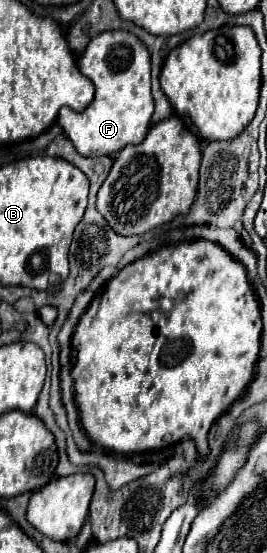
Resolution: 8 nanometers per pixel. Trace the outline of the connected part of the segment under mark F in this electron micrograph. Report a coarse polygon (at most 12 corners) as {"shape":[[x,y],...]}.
{"shape":[[124,30],[78,68],[96,96],[58,122],[82,156],[142,142],[154,114],[150,52]]}

